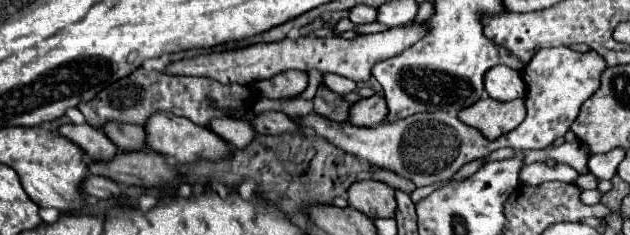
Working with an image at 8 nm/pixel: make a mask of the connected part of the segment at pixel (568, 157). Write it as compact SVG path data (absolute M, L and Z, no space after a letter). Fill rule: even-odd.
M573 140L573 142L565 142L559 148L547 148L547 150L525 150L525 164L529 162L557 162L557 164L567 164L571 168L575 168L579 174L587 174L587 160L591 156L591 150L585 142L581 140Z

